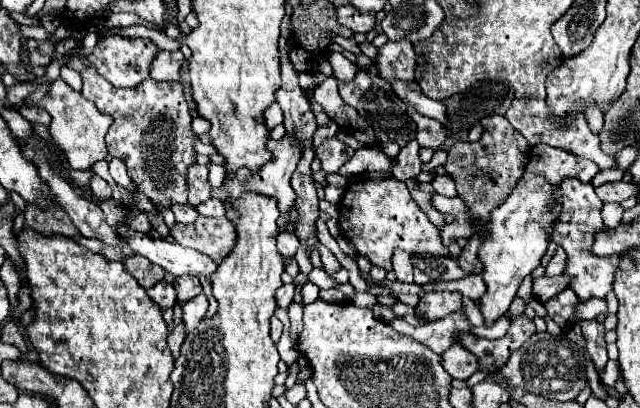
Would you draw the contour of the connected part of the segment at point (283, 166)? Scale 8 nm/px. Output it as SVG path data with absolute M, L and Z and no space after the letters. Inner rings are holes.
M284 133L284 137L282 137L280 141L270 139L270 141L266 143L266 147L268 147L268 151L272 151L272 159L270 159L258 173L248 175L248 173L250 173L248 169L238 171L234 179L224 181L222 187L214 189L214 191L212 191L212 197L220 199L220 201L224 201L224 203L226 203L228 197L240 197L242 191L256 191L256 193L262 193L262 195L268 195L268 197L276 197L276 199L278 199L278 207L280 207L278 227L282 229L282 225L284 225L284 221L286 221L286 213L292 209L294 199L296 199L296 195L294 195L292 187L290 187L290 177L292 177L292 173L294 173L294 169L296 169L296 165L298 165L298 161L300 161L302 149L300 149L300 139L296 137L296 133Z

